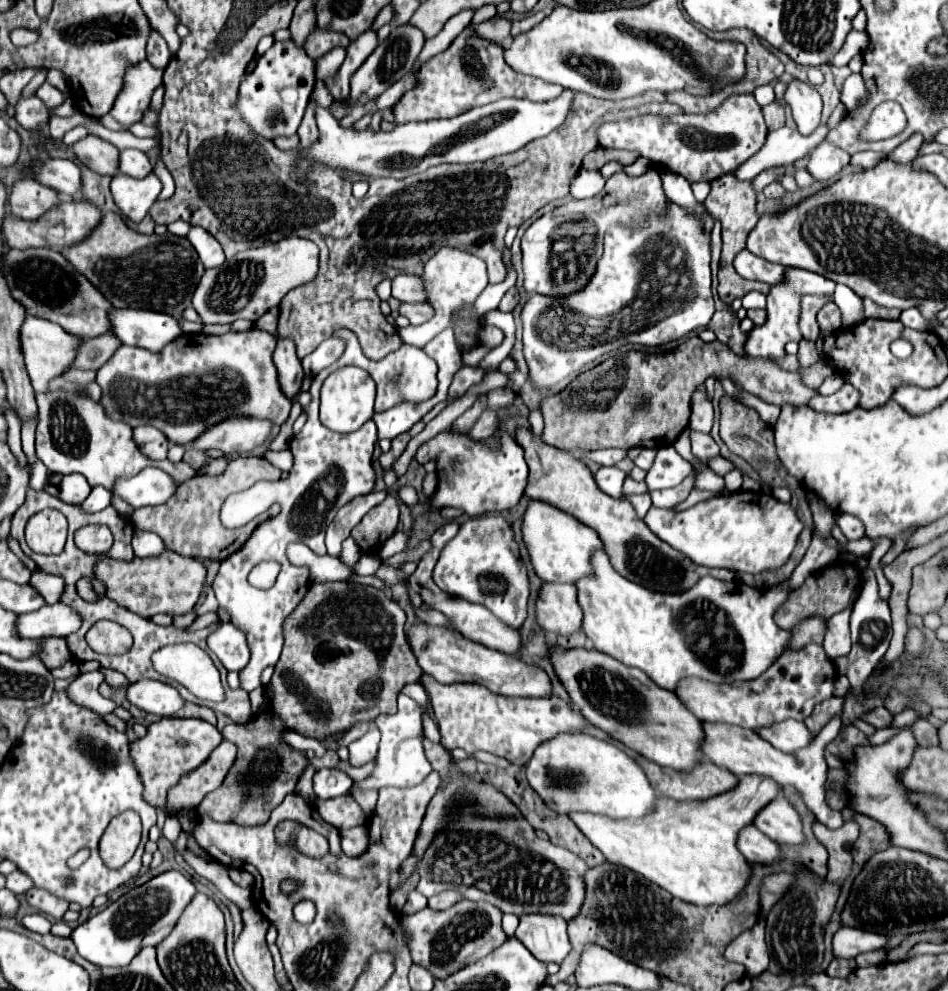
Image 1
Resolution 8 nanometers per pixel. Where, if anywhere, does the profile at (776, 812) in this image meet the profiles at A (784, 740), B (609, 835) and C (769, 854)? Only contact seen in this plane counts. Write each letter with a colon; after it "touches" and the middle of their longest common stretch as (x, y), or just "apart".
A: apart
B: touches (763, 807)
C: touches (766, 834)

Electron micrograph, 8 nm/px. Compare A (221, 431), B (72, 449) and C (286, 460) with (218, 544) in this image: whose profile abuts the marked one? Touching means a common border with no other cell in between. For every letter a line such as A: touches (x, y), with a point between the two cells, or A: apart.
A: touches (240, 454)
B: touches (188, 479)
C: touches (272, 464)

